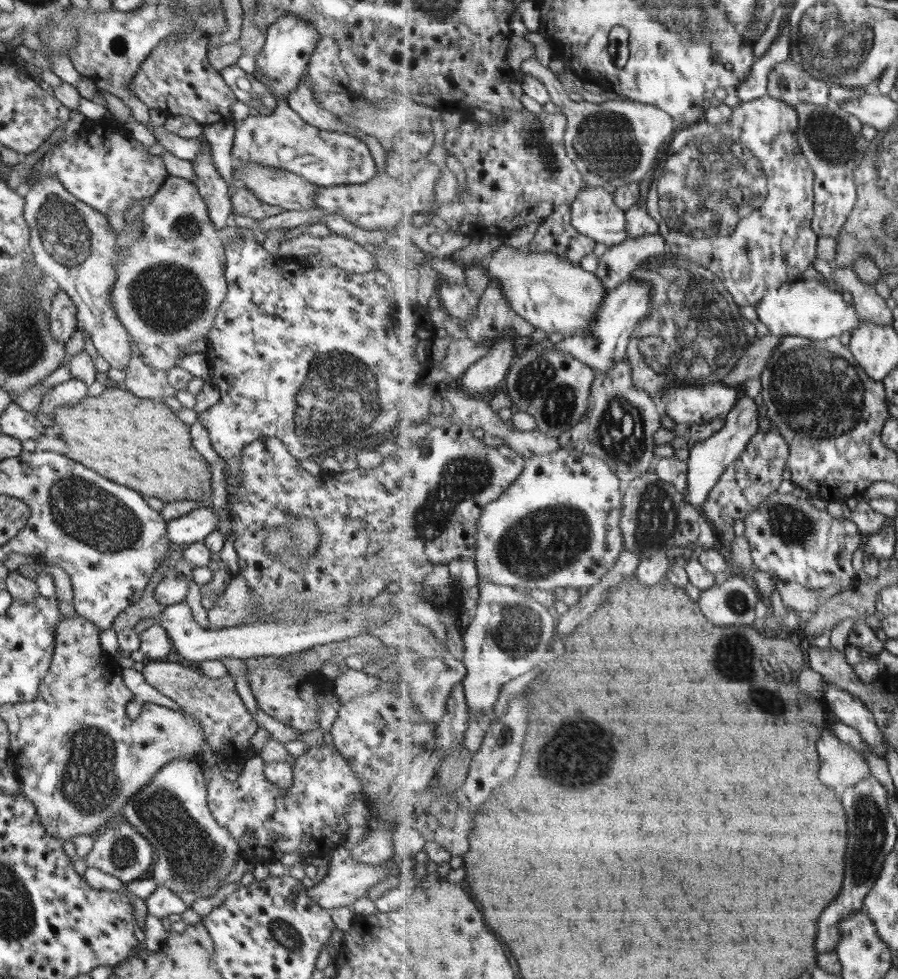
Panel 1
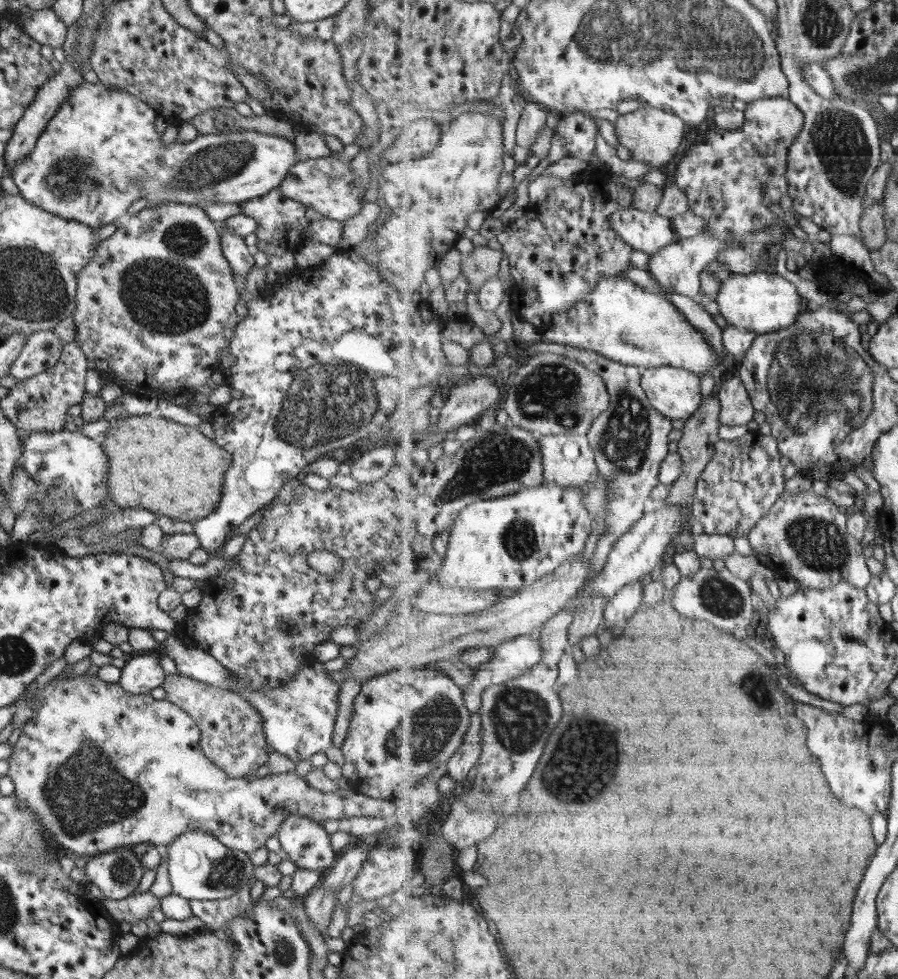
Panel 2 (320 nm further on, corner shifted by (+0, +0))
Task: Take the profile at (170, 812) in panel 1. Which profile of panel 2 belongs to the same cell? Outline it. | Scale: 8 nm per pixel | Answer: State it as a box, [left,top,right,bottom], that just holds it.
[162,829,253,900]

